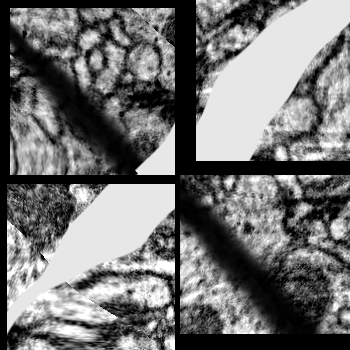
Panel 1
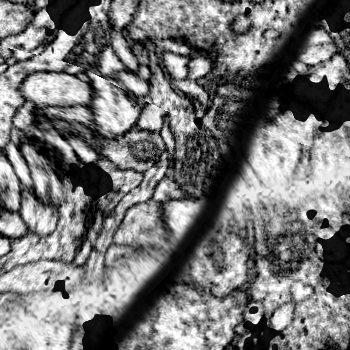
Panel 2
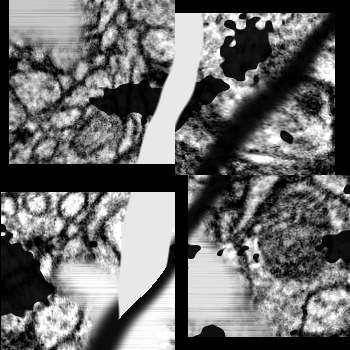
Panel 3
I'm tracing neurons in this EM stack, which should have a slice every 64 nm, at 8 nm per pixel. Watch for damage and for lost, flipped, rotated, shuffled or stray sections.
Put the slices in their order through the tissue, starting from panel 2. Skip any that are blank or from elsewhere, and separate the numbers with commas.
2, 3, 1

